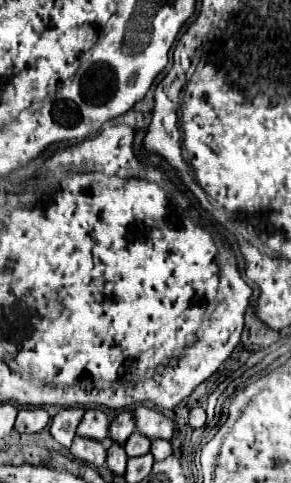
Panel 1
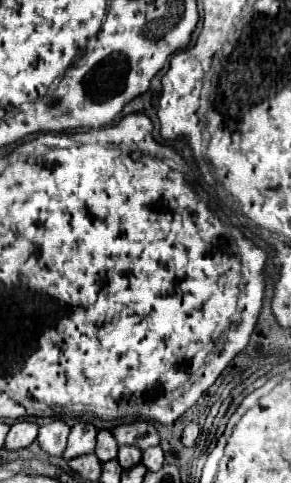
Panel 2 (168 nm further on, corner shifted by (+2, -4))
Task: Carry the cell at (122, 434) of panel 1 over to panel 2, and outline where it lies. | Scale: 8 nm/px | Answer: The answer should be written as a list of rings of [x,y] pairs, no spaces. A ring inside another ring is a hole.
[[[107,428],[99,430],[99,434],[97,434],[97,448],[95,448],[97,458],[99,458],[101,462],[113,460],[113,458],[117,456],[117,448],[119,448],[119,446],[117,446],[117,442],[113,440],[111,430],[107,430]]]

